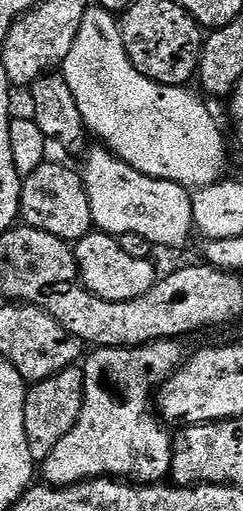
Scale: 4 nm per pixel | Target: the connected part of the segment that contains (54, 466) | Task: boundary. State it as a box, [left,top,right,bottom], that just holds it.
[39,339,187,485]

